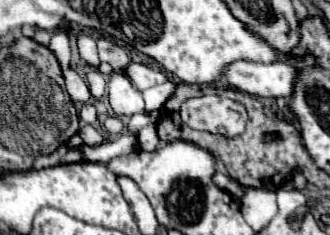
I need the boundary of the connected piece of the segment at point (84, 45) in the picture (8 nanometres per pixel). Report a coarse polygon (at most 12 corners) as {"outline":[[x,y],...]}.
{"outline":[[80,35],[80,57],[98,67],[98,47],[92,37]]}

